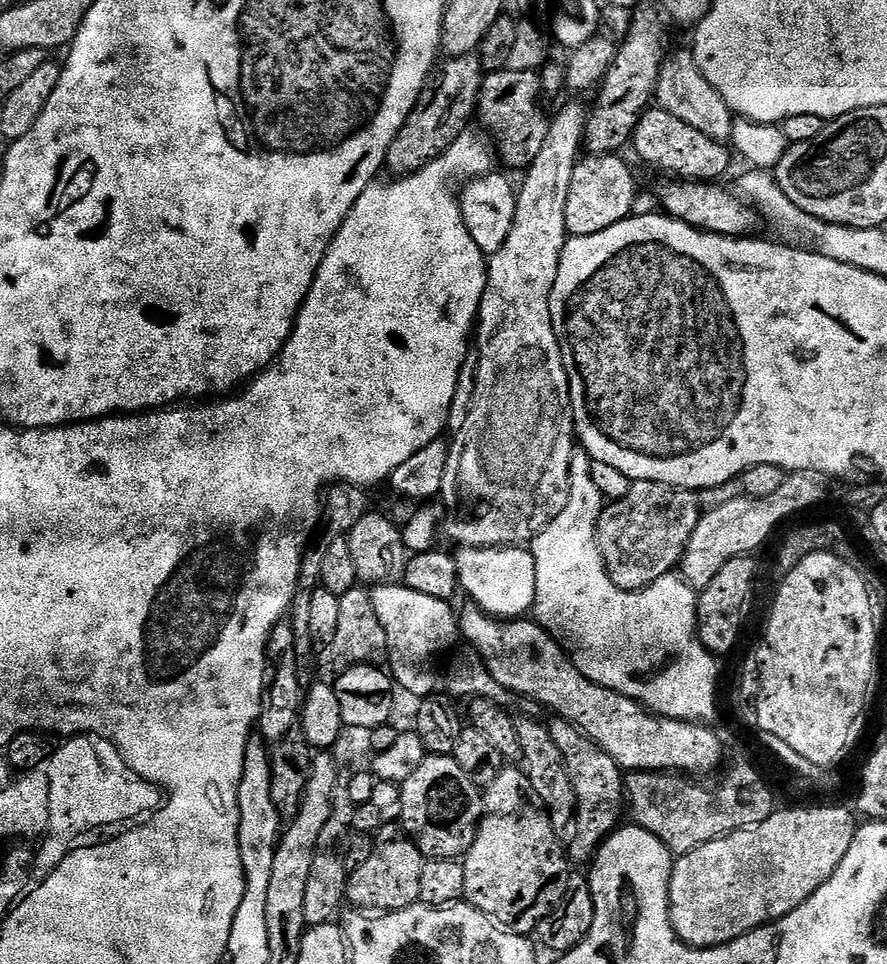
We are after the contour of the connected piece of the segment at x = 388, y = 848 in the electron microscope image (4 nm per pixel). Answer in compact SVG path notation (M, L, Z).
M385 823L378 833L378 839L380 841L373 846L372 853L356 869L351 869L346 900L349 905L352 903L353 909L367 910L372 914L397 912L419 901L418 881L426 857L395 823Z

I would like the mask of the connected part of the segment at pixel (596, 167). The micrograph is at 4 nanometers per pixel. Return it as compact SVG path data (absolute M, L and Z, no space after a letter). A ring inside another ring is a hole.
M588 154L576 161L574 174L570 174L570 188L566 194L566 206L564 207L566 230L569 237L598 234L633 215L635 208L632 207L636 204L636 180L632 177L632 172L622 157L623 155L620 154L611 156Z

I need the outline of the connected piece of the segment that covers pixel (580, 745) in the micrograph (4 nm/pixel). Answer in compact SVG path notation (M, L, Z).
M560 722L557 725L557 728L551 729L552 737L558 750L562 750L564 762L568 765L572 785L576 788L578 805L578 811L574 816L576 833L573 834L572 841L566 844L566 852L573 861L587 861L595 853L600 841L617 827L616 819L620 816L620 804L622 808L626 800L626 784L622 779L622 769L588 737L580 735L567 722Z

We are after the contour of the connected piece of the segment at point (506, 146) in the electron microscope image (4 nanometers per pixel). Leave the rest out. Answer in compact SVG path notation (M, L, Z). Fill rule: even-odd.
M535 71L493 72L485 75L484 83L480 86L478 120L484 123L483 131L490 137L499 163L501 160L508 168L527 169L534 158L538 158L542 142L546 142L549 117L544 116L540 109L540 96L542 97L540 78Z

